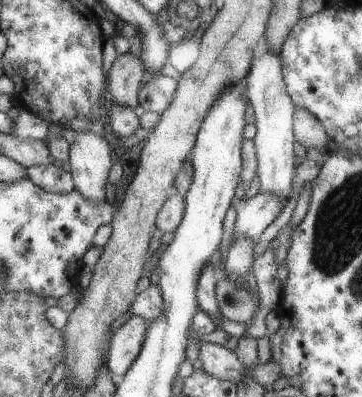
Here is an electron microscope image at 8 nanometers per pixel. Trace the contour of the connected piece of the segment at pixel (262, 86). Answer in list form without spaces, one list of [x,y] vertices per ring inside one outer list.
[[[266,49],[260,56],[254,56],[243,82],[246,86],[247,101],[254,115],[253,143],[257,158],[255,174],[259,180],[259,190],[284,197],[286,204],[295,169],[295,156],[292,153],[295,142],[293,137],[295,106],[285,87],[279,54]]]

